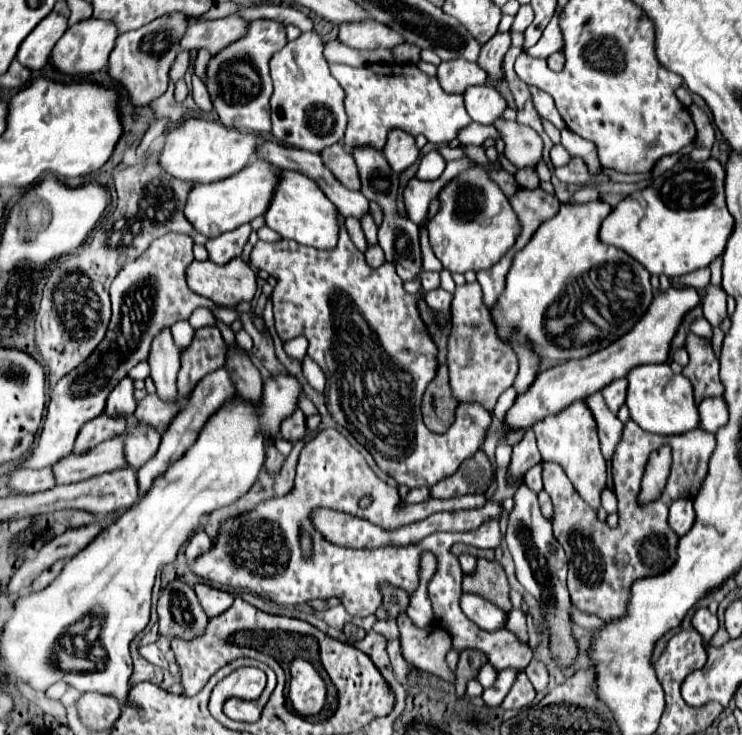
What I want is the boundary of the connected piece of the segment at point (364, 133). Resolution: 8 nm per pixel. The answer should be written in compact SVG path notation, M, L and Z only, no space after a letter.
M372 63L366 67L330 65L332 75L346 91L344 107L348 115L346 147L370 143L376 149L384 147L386 133L392 127L404 129L410 135L422 133L428 141L446 145L472 119L464 109L464 95L446 93L436 77L428 77L410 63Z

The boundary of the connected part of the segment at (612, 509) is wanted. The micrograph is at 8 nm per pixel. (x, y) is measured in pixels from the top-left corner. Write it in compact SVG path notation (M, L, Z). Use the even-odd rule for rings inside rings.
M607 486L604 488L601 494L601 506L608 514L617 512L617 498L614 491Z

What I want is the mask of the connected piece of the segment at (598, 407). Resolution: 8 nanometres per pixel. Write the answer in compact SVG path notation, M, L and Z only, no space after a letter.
M594 393L592 397L586 399L588 407L592 407L592 415L596 417L598 423L598 435L600 435L600 445L602 445L602 455L606 461L612 461L612 455L620 443L624 423L604 405L602 393Z

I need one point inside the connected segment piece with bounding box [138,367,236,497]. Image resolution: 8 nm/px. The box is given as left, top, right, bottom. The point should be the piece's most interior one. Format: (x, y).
(211, 392)

